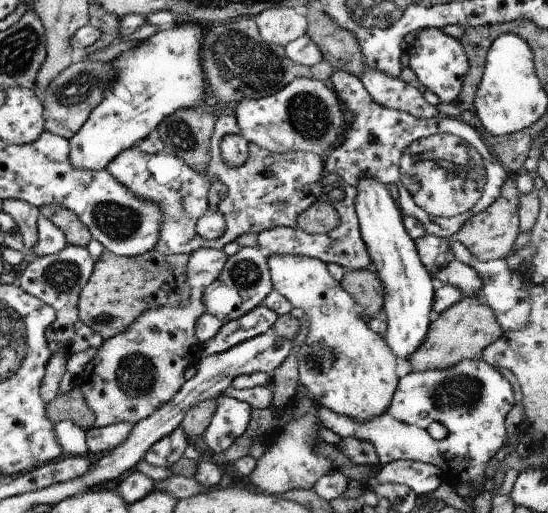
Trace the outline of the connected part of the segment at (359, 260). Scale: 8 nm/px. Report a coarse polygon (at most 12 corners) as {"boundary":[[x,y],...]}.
{"boundary":[[344,184],[340,225],[327,234],[270,228],[258,234],[267,257],[301,255],[346,271],[372,260],[362,239],[358,190]]}

